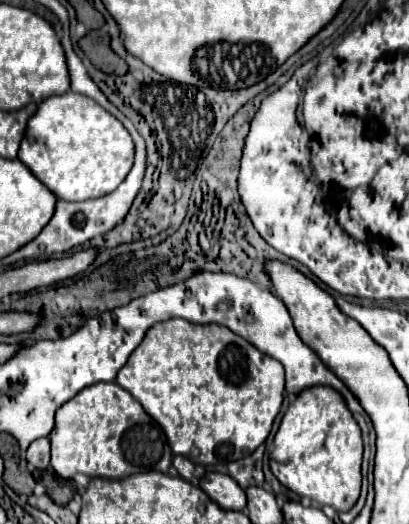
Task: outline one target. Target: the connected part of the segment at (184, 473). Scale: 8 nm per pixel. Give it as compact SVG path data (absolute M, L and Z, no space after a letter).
M174 456L174 466L176 466L176 470L178 470L178 474L182 478L186 478L186 480L192 480L194 478L194 464L192 462L180 462L178 456Z

